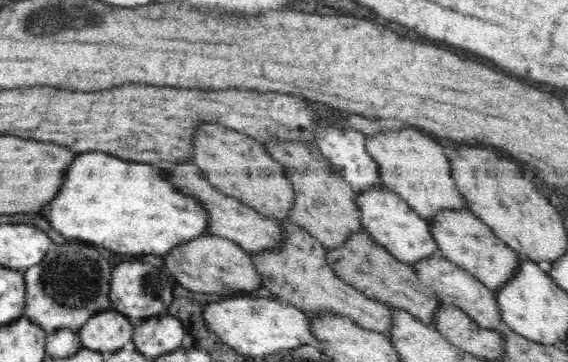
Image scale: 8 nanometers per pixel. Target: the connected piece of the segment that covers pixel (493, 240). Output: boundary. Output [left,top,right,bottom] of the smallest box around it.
[429,209,522,291]

